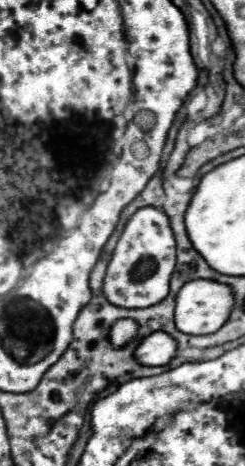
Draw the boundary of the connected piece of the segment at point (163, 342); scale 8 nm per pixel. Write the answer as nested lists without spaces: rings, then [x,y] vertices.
[[[155,331],[139,341],[133,355],[141,365],[167,365],[177,353],[175,347],[177,345],[173,343],[171,335],[165,335],[163,331]]]

